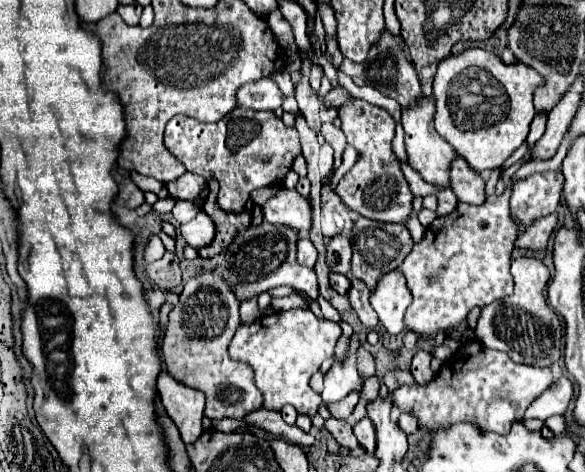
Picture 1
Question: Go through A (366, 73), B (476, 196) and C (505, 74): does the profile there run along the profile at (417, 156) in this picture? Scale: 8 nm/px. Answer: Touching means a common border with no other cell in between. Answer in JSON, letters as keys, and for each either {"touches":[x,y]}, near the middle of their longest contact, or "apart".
{"A":{"touches":[412,102]},"B":{"touches":[448,171]},"C":{"touches":[438,132]}}

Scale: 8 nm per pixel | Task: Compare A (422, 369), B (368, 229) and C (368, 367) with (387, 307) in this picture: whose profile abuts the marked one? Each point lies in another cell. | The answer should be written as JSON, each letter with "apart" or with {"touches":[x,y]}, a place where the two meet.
{"A":"apart","B":{"touches":[381,275]},"C":"apart"}

